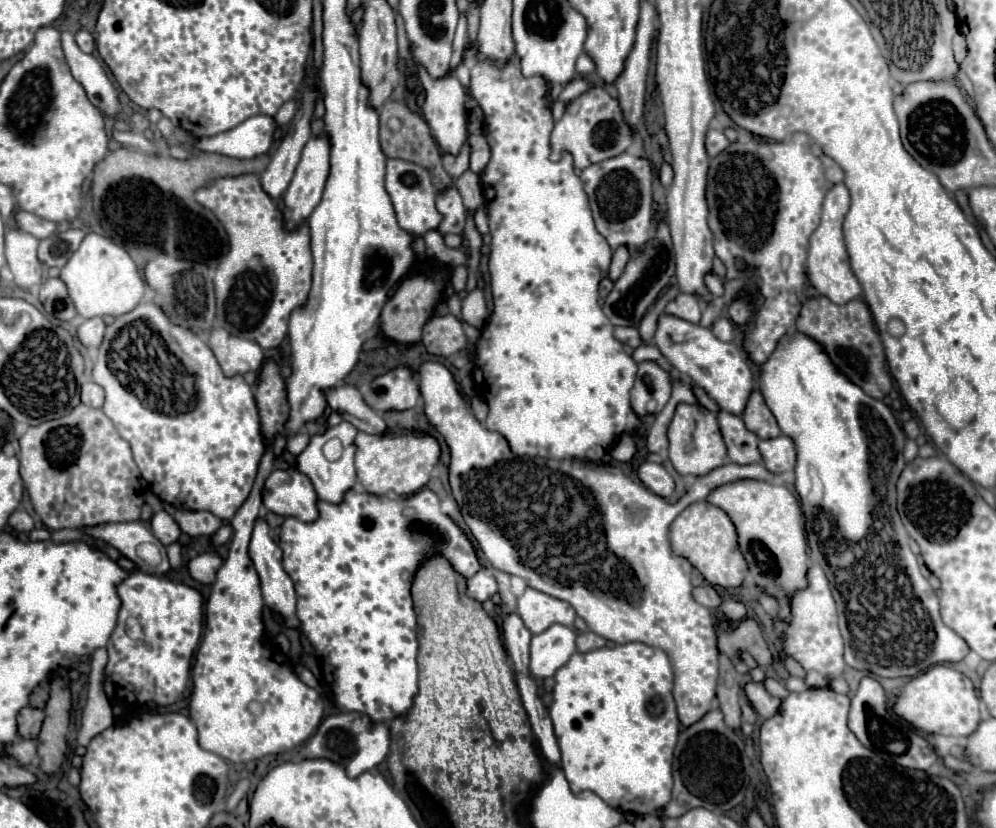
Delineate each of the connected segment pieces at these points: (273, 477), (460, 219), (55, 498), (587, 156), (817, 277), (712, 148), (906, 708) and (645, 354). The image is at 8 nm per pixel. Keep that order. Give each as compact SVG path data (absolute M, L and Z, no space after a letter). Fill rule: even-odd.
M294 468L274 470L264 484L264 506L274 514L314 522L318 518L316 502L312 482Z
M450 186L446 192L438 194L438 212L442 214L442 224L438 230L442 234L462 234L464 232L464 222L466 222L466 208L462 204L460 192Z
M80 404L68 416L28 428L28 432L20 438L18 460L30 502L36 514L50 530L62 528L80 530L98 524L140 520L140 510L144 504L142 476L138 472L138 466L134 464L130 444L118 436L112 420L98 408Z
M594 86L586 94L578 96L566 106L564 116L556 122L550 138L552 160L560 158L560 152L568 150L574 156L576 168L588 168L590 164L614 158L632 144L632 130L626 124L618 100L612 98L604 88Z
M834 184L824 198L820 226L818 226L818 230L812 232L810 242L808 242L806 274L810 278L810 284L820 294L830 298L834 304L846 304L854 298L860 298L860 294L862 294L860 282L856 280L856 276L850 270L850 262L848 262L848 254L846 254L846 246L844 246L844 236L842 236L842 222L844 222L848 208L850 208L848 188L844 184Z
M708 130L708 134L706 134L706 152L708 152L710 158L714 158L718 152L722 152L728 144L730 142L728 142L728 138L722 132Z
M944 664L932 666L924 674L914 676L896 696L896 704L892 706L892 710L926 734L966 738L978 728L980 722L980 698L972 680Z
M640 346L640 348L634 350L632 358L636 362L644 362L644 360L656 360L656 362L660 362L660 350L656 346Z

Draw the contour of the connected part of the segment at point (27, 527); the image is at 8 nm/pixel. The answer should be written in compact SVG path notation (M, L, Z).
M16 510L16 512L10 516L8 524L10 524L16 532L30 532L30 530L34 528L34 522L32 522L30 514L24 512L24 510Z

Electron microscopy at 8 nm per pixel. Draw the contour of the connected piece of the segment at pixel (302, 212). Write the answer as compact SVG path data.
M326 134L320 136L312 136L304 150L302 150L302 158L298 162L298 168L294 172L294 178L282 198L284 204L284 222L288 230L294 230L298 224L302 224L304 220L308 220L308 216L312 214L312 210L316 208L316 204L320 202L322 190L324 190L324 182L328 178L328 170L330 170L330 138Z

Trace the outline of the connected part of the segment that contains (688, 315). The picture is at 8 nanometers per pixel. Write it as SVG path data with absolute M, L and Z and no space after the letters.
M678 294L674 300L670 300L666 304L666 314L670 316L676 316L676 318L682 318L686 322L692 322L692 324L698 324L700 322L700 302L696 296L690 296L690 294Z

